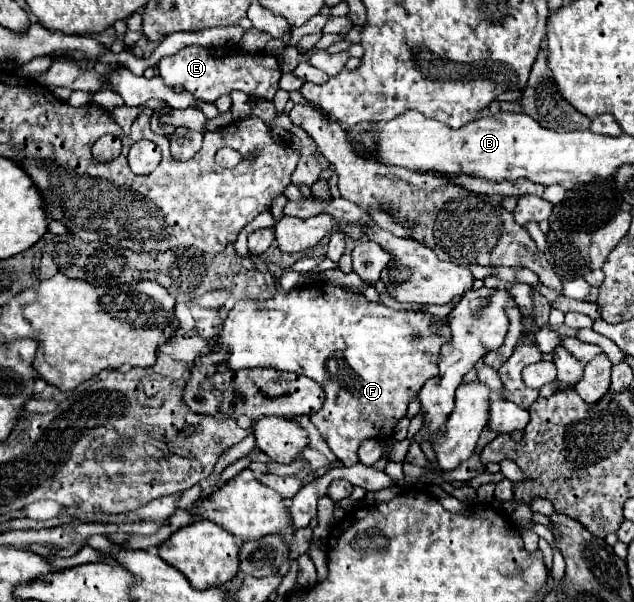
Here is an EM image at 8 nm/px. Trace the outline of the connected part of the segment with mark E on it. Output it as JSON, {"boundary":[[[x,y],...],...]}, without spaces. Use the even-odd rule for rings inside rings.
{"boundary":[[[182,48],[174,56],[166,56],[158,64],[160,78],[164,80],[166,86],[174,90],[186,90],[194,94],[196,98],[204,102],[216,102],[222,94],[230,94],[232,90],[242,90],[248,96],[262,98],[262,100],[272,100],[276,90],[278,90],[278,80],[280,80],[280,70],[278,62],[274,56],[268,56],[264,52],[254,52],[246,54],[240,48]]]}

